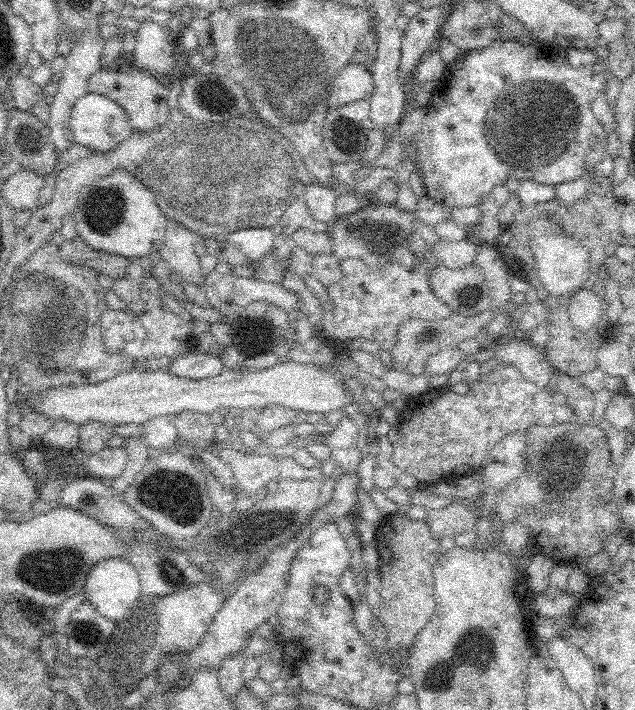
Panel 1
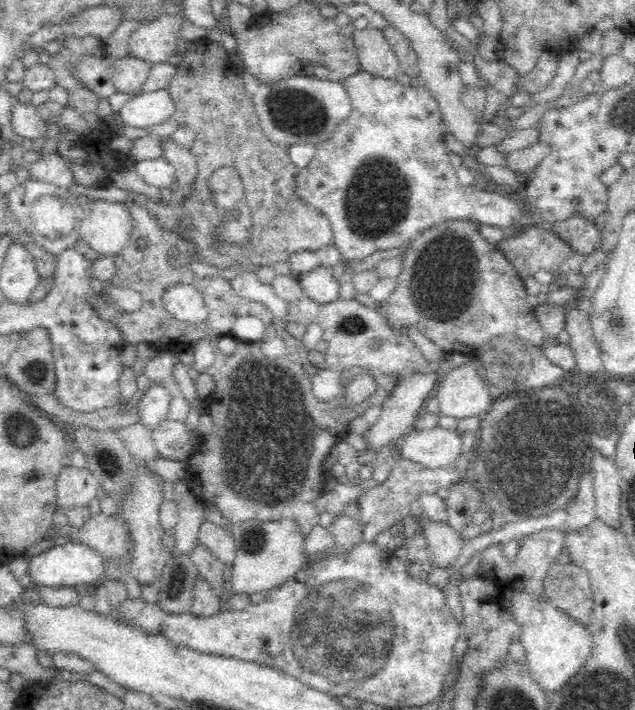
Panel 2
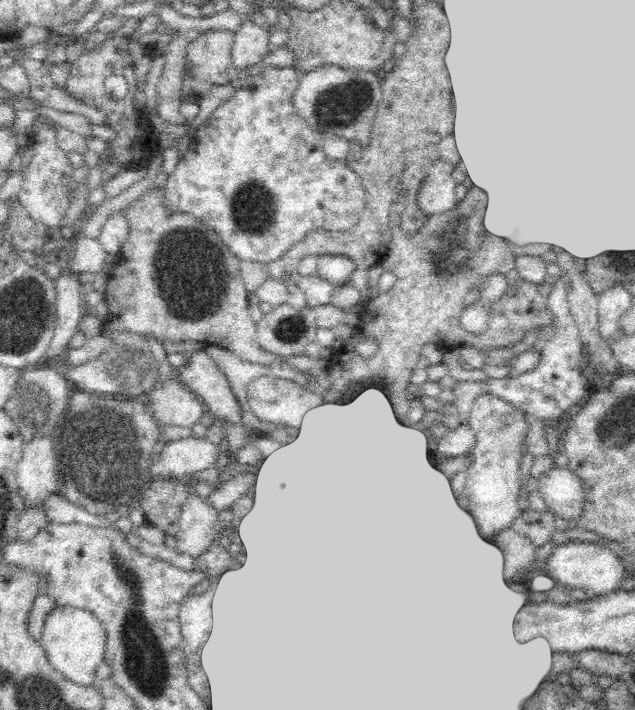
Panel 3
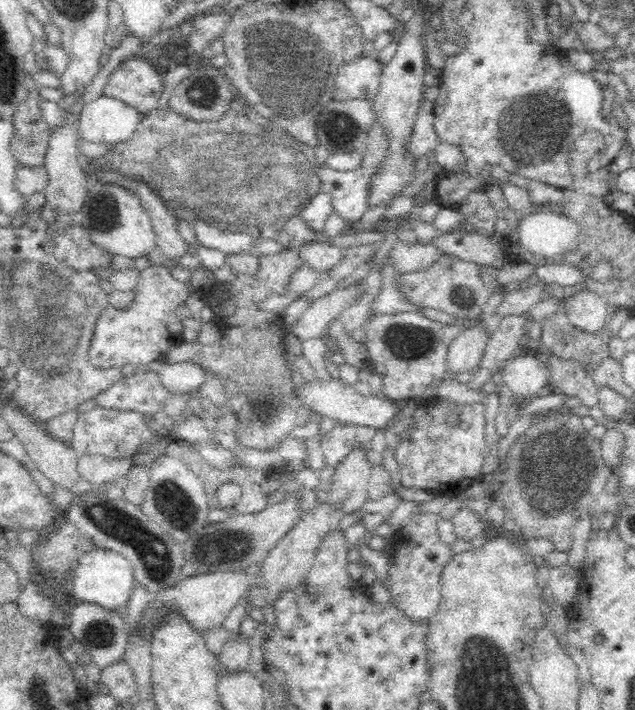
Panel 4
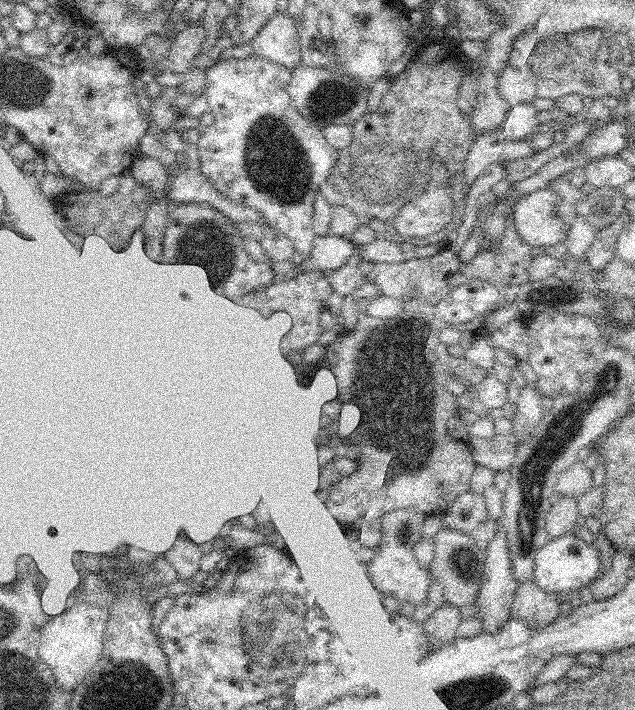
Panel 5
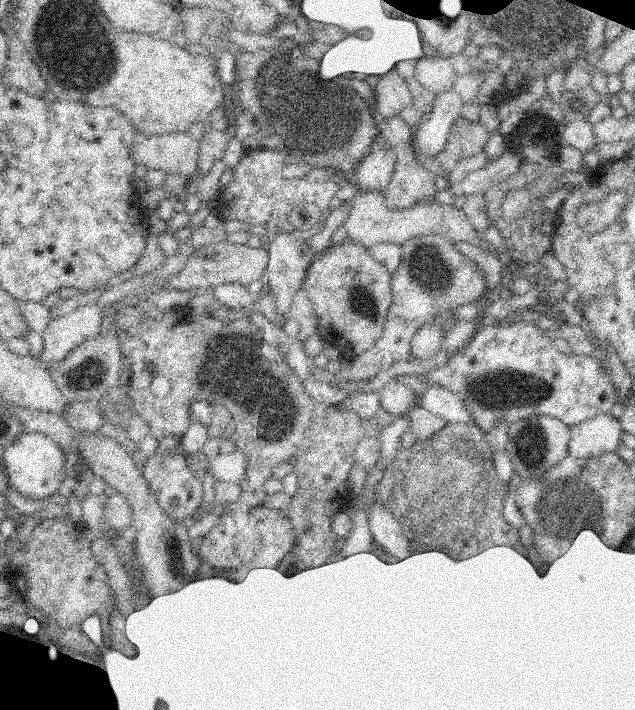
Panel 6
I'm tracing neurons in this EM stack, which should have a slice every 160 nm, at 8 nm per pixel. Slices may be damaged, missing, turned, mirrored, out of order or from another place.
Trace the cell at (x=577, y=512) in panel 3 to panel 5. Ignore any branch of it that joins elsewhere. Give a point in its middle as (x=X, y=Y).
(x=574, y=482)

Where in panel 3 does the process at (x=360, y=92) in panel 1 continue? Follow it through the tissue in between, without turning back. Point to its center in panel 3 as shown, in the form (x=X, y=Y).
(x=250, y=44)

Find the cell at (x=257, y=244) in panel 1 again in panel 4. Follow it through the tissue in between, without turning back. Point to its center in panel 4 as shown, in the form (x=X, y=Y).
(x=231, y=242)

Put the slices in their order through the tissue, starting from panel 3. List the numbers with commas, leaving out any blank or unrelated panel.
3, 2, 5, 6, 4, 1

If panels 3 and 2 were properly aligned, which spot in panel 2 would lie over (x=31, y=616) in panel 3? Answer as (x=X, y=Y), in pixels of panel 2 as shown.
(x=603, y=616)

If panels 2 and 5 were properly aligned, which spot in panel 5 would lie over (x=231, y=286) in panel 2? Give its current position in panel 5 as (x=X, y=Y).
(x=426, y=257)

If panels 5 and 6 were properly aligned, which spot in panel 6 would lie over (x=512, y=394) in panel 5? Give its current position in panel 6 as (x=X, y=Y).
(x=209, y=487)

